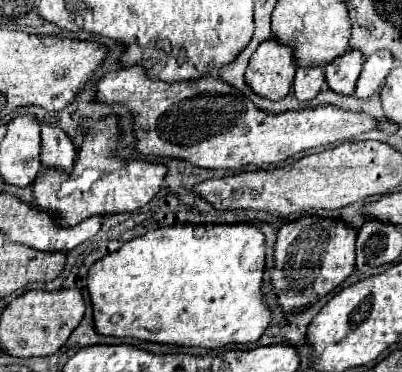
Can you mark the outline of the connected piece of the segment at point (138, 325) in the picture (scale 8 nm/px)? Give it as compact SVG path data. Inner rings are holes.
M174 222L154 230L148 230L144 236L132 238L120 250L100 258L88 272L88 292L92 298L94 308L94 328L104 336L134 336L140 340L162 342L162 344L176 344L176 346L204 346L216 348L224 344L248 344L256 342L272 322L272 312L266 308L264 292L262 292L262 276L266 264L266 236L262 234L258 224L250 222L236 222L236 224L192 224L192 222Z

